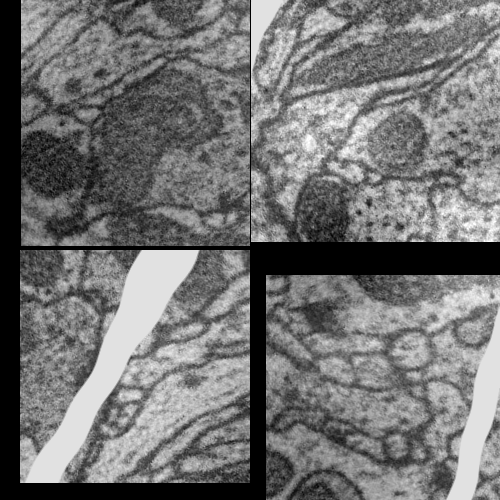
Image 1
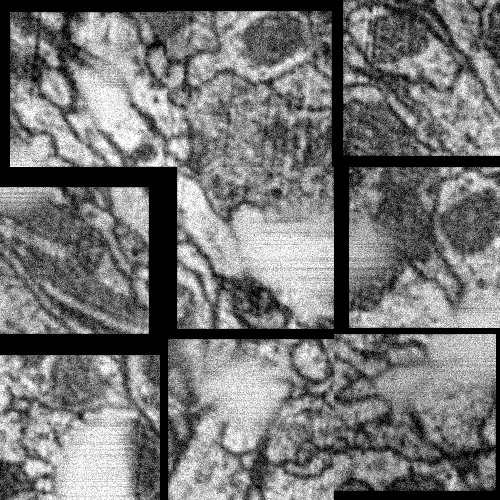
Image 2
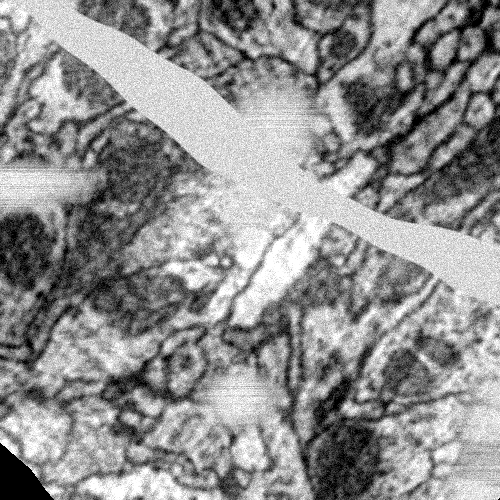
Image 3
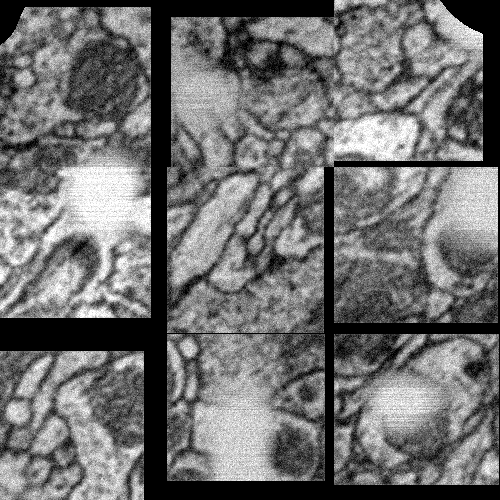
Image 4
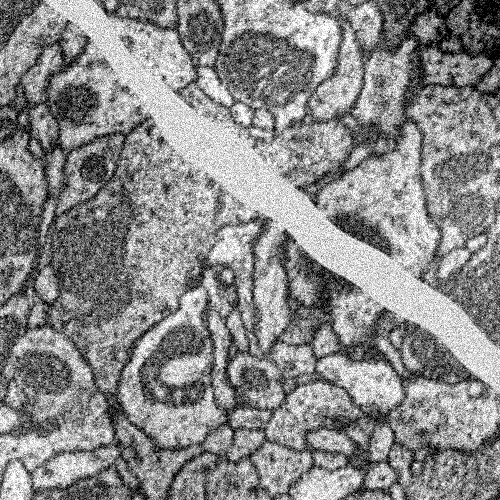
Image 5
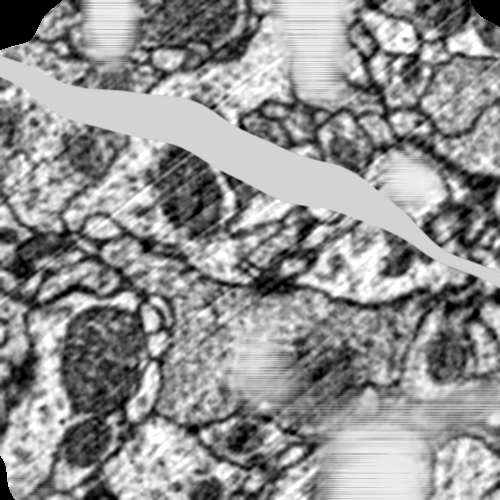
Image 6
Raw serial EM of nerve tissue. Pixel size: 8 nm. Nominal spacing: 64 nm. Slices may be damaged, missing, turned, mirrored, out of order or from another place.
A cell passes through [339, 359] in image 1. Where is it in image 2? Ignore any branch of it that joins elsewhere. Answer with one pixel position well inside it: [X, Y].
[361, 386]

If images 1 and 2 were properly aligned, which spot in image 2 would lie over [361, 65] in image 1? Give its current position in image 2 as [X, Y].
[116, 311]

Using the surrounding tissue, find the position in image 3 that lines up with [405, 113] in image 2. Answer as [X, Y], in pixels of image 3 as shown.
[93, 141]

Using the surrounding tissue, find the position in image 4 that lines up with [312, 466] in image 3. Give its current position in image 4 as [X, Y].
[139, 75]

